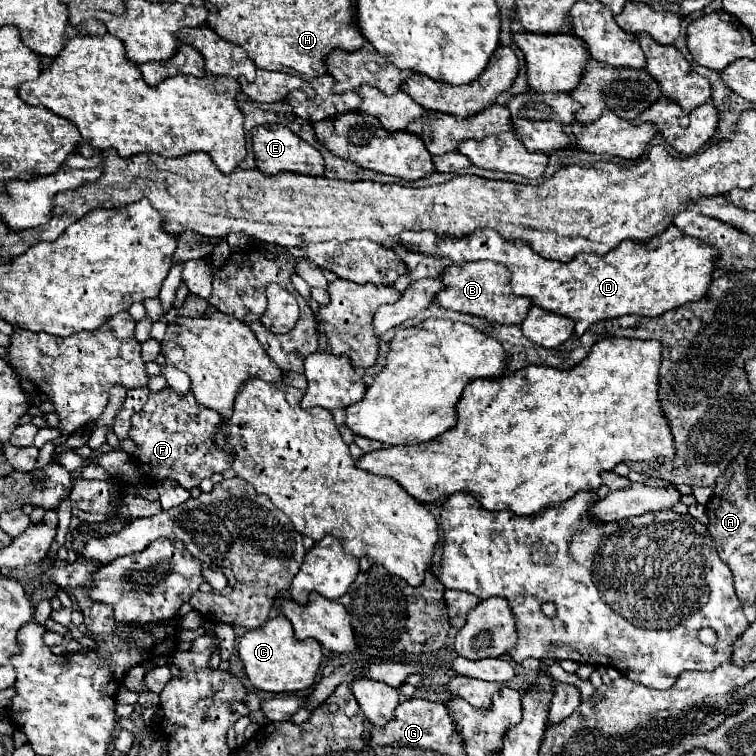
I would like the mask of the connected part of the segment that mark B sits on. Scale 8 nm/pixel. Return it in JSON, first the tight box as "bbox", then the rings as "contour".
{"bbox":[436,261,532,325],"contour":[[[492,261],[458,263],[446,269],[440,279],[446,287],[436,295],[436,301],[444,309],[470,313],[502,325],[520,325],[532,307],[530,297],[514,295],[514,291],[510,289],[510,271],[500,263],[492,263]]]}

